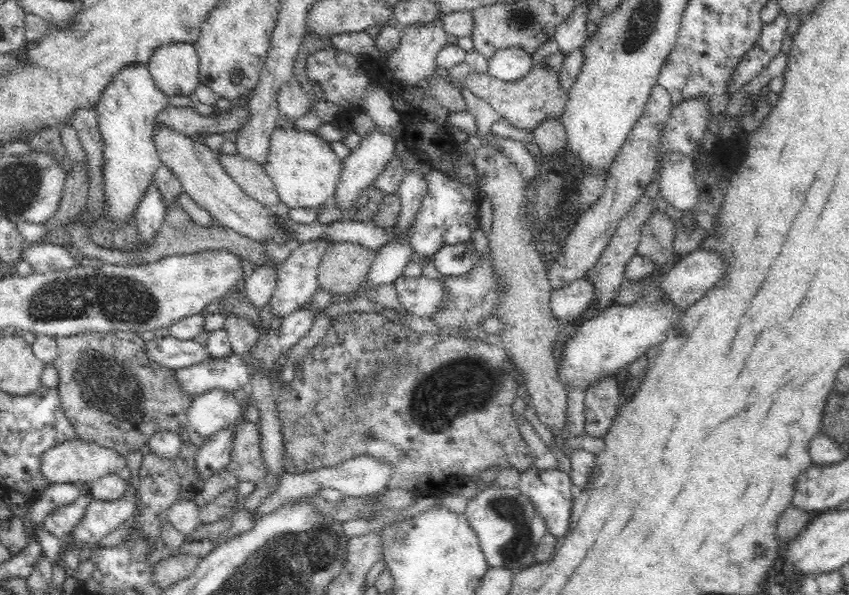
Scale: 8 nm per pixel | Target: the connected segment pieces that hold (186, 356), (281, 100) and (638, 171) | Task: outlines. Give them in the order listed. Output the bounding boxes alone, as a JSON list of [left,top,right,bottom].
[[146,335,208,370],[277,78,311,122],[546,85,673,290]]

